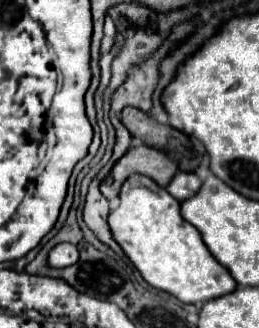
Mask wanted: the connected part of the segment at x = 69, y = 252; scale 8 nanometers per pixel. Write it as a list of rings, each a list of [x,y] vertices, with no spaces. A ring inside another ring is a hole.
[[[57,244],[51,252],[49,252],[49,264],[55,268],[65,268],[71,266],[79,260],[79,252],[73,244]]]

